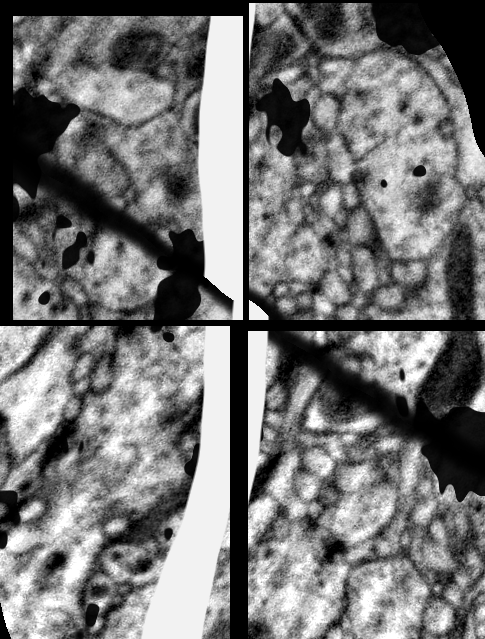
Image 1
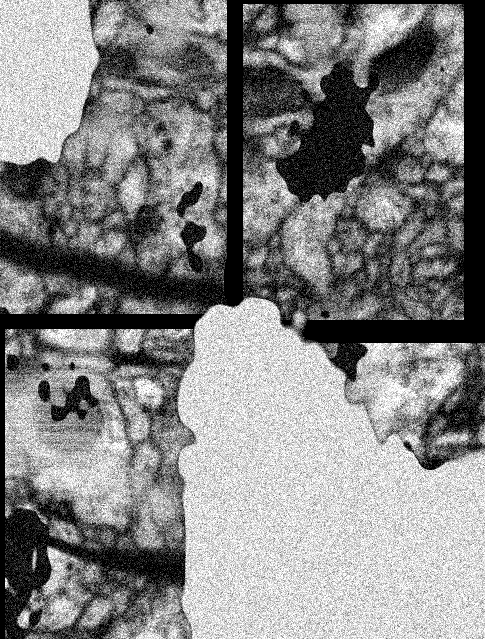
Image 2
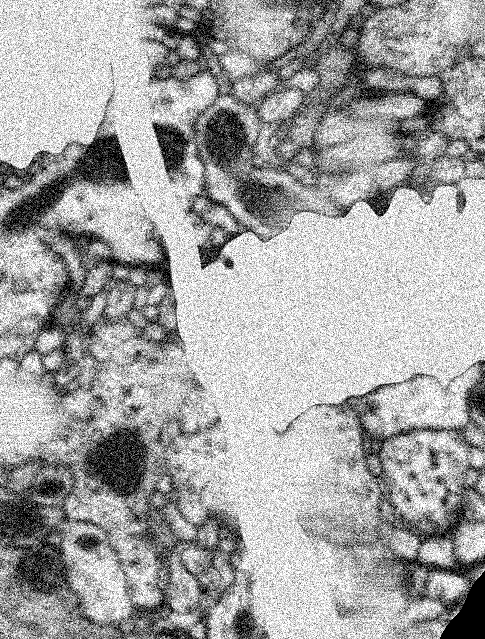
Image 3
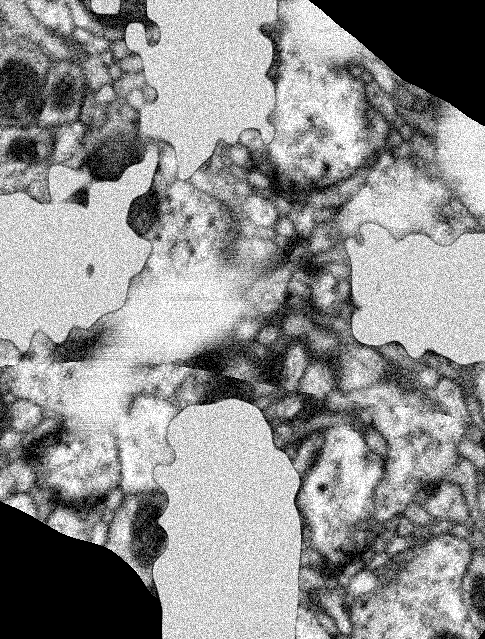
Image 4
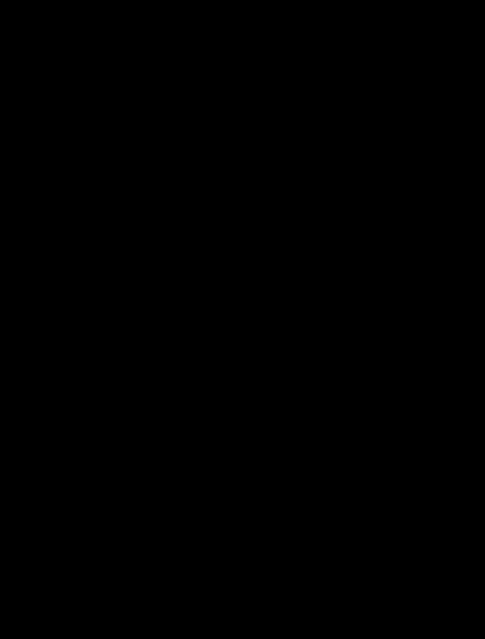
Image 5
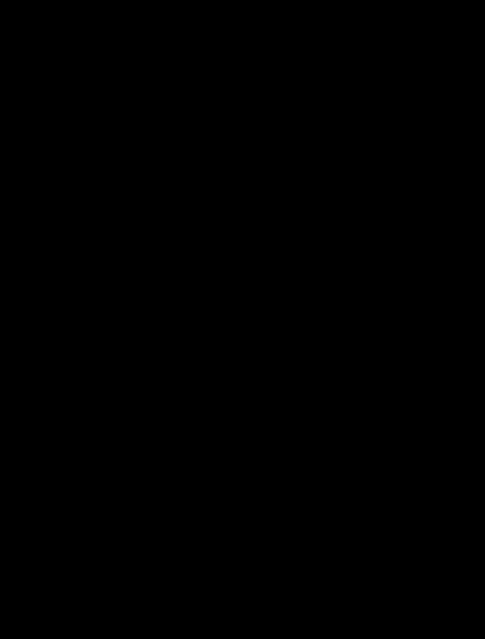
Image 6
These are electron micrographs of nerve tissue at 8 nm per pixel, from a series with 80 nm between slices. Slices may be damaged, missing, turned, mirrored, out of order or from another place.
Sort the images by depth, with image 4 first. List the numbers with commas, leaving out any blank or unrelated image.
4, 3, 1, 2

